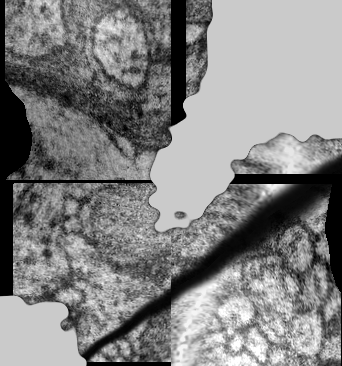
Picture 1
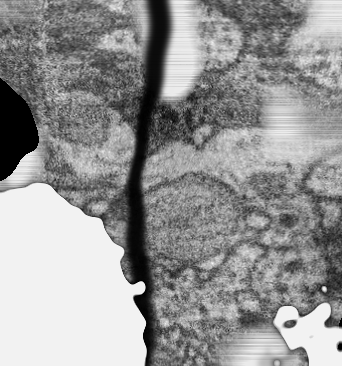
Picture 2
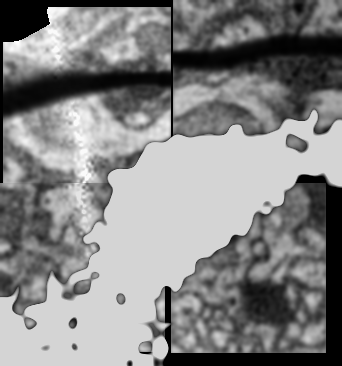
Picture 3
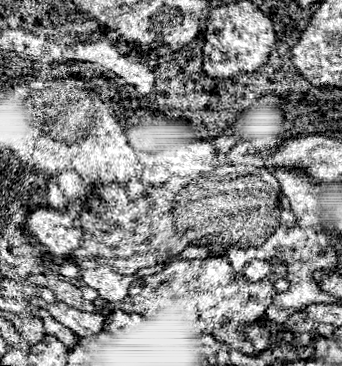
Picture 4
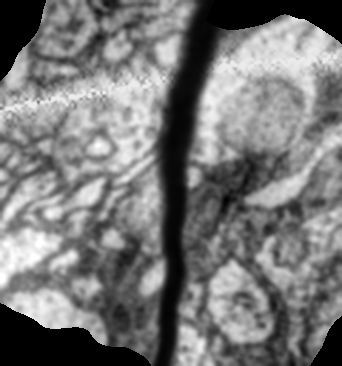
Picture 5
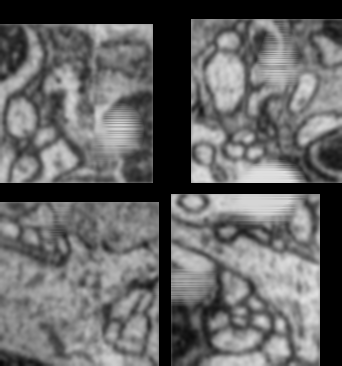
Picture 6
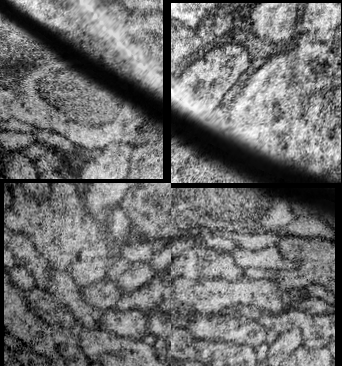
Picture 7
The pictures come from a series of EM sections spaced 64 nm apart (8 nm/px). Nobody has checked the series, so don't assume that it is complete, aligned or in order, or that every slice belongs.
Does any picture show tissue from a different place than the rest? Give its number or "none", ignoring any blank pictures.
6

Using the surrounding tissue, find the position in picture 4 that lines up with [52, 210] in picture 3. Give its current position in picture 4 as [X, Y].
[38, 242]

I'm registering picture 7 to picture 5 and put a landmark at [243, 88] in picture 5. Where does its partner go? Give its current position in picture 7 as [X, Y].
[59, 114]

